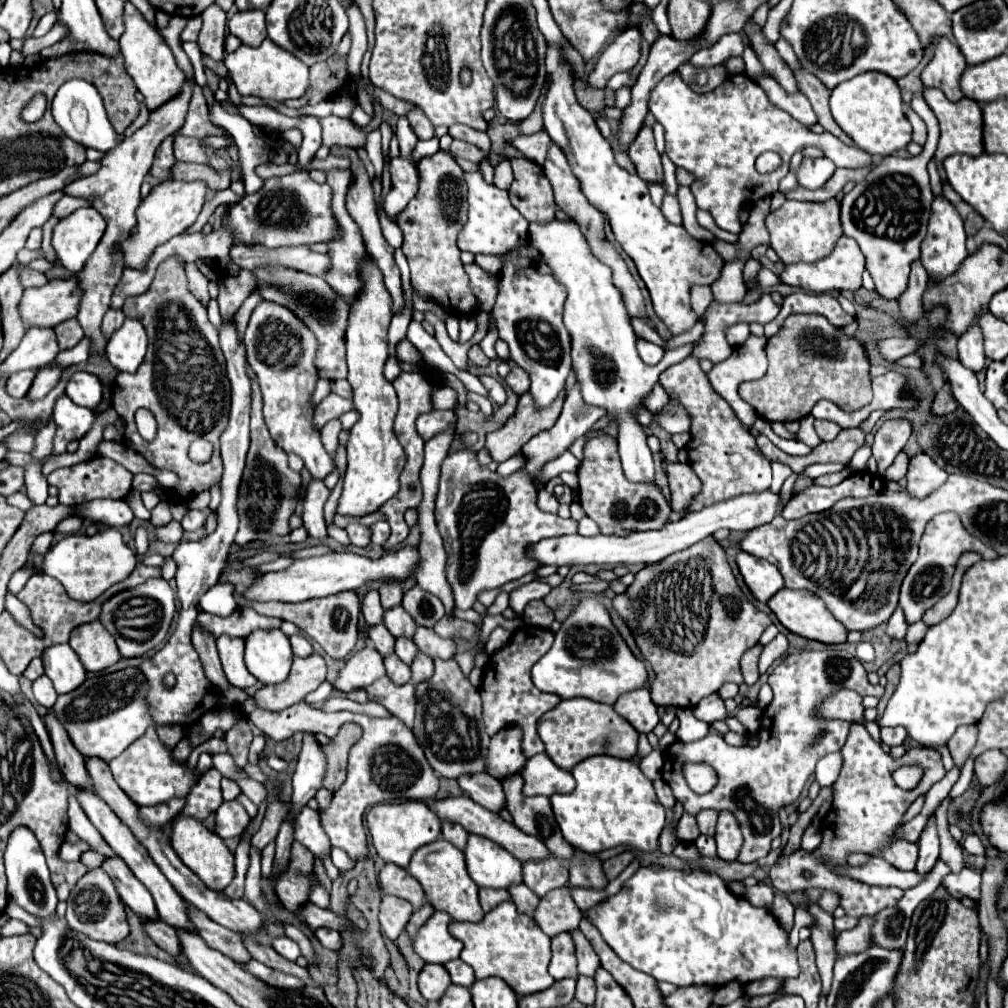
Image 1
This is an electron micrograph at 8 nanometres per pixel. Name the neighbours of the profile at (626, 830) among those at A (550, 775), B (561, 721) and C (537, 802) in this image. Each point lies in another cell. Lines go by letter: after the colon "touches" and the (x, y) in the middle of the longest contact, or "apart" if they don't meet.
A: touches (570, 791)
B: touches (600, 754)
C: touches (558, 825)

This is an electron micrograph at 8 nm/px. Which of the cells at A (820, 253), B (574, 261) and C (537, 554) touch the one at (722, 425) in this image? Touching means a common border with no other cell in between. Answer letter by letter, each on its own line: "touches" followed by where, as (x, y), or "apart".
A: apart
B: touches (669, 366)
C: touches (728, 499)

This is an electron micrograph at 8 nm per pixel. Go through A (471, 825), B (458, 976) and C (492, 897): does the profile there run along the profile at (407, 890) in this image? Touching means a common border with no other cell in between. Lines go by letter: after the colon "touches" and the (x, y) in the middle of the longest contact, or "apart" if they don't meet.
A: apart
B: apart
C: apart

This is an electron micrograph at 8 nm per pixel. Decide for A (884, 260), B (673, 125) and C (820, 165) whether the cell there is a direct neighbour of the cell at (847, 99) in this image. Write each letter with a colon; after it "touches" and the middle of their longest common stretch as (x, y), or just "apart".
A: touches (887, 156)
B: touches (865, 151)
C: apart

